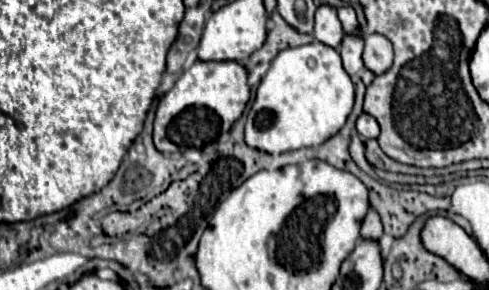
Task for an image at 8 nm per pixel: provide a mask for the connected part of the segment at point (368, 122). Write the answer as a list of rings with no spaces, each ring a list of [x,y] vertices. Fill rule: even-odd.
[[[362,114],[362,116],[358,118],[356,130],[358,130],[358,134],[362,134],[364,138],[378,138],[378,134],[380,134],[380,128],[378,128],[378,124],[376,124],[376,118],[372,118],[372,116],[368,116],[368,114]]]

